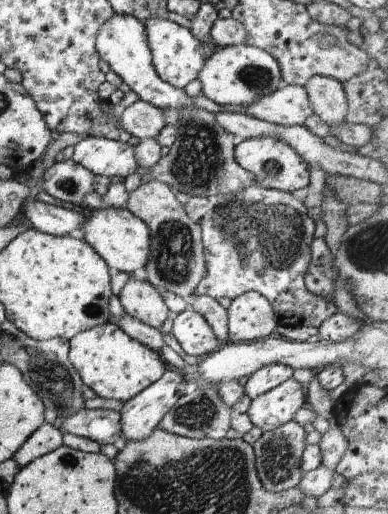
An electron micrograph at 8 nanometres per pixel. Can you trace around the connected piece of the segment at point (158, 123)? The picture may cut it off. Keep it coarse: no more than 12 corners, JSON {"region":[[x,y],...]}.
{"region":[[138,99],[119,112],[120,128],[140,140],[164,128],[164,114]]}

